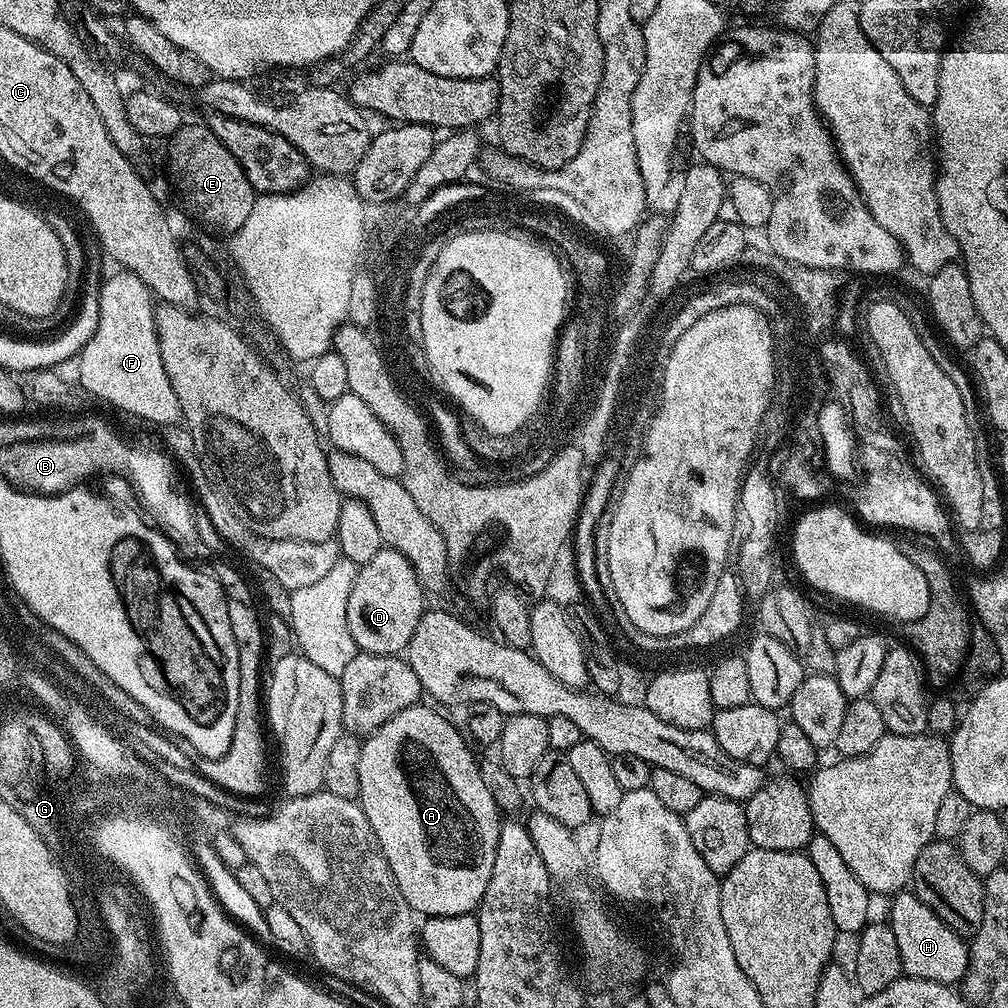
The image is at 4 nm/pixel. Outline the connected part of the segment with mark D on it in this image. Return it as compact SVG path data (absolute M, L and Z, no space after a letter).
M387 546L381 547L370 562L359 565L354 586L350 590L350 602L346 602L346 626L350 626L350 638L354 638L357 649L370 654L386 654L394 656L407 649L410 638L414 638L414 630L418 630L418 622L424 617L426 593L418 582L414 566L398 550Z

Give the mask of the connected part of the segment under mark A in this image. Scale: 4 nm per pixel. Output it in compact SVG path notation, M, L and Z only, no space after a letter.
M421 702L394 714L394 718L390 718L390 722L386 722L378 730L374 730L372 735L361 743L362 758L358 758L358 786L360 787L358 803L361 810L365 812L366 818L369 819L370 826L373 827L382 854L385 855L386 862L389 863L390 870L393 871L394 878L397 880L398 889L414 913L424 918L472 914L479 908L482 894L486 894L486 882L490 882L490 870L494 870L494 850L498 850L502 813L496 807L486 782L482 782L477 757L472 757L472 752L468 749L469 741L465 739L462 732L462 737L460 737L459 730L442 713L435 712L435 710L440 710L435 707L427 708L426 704Z

